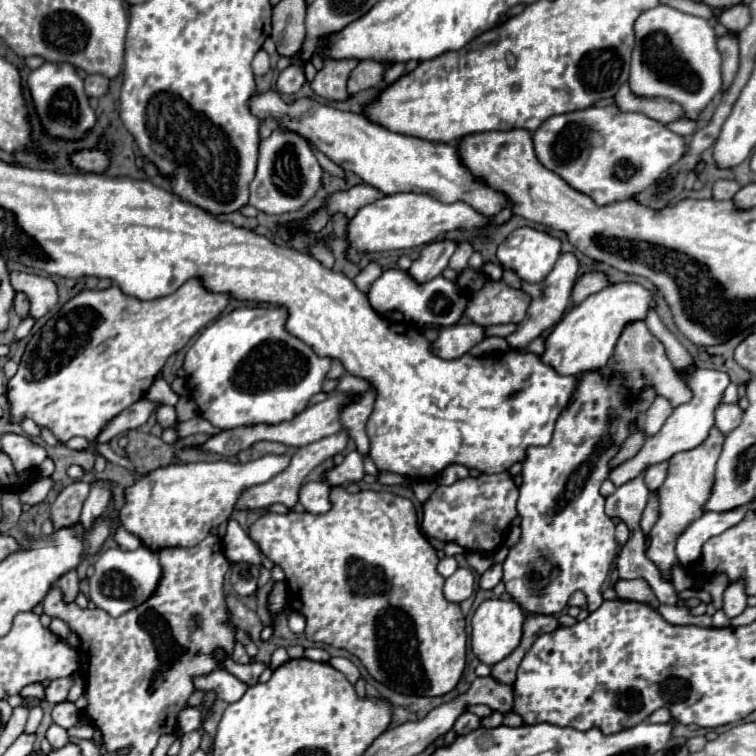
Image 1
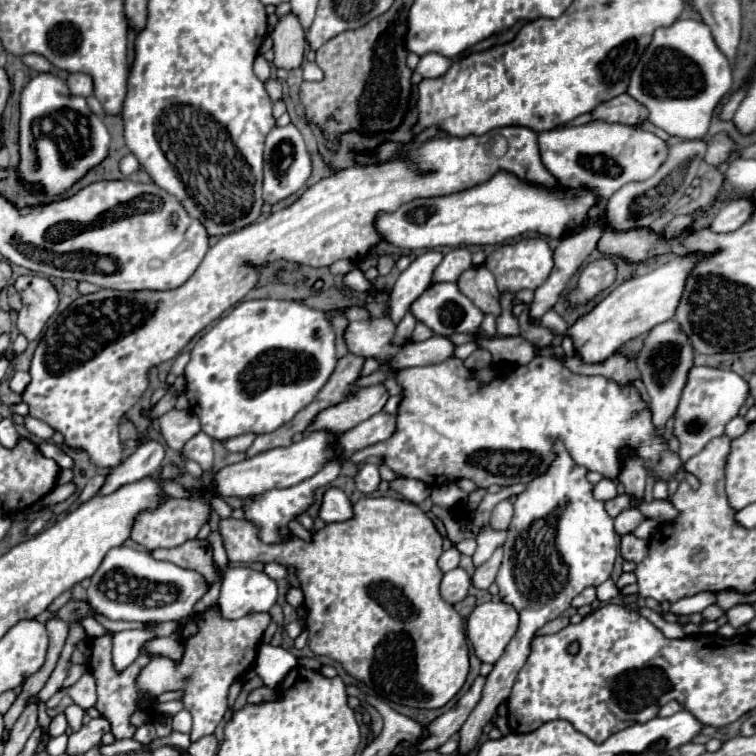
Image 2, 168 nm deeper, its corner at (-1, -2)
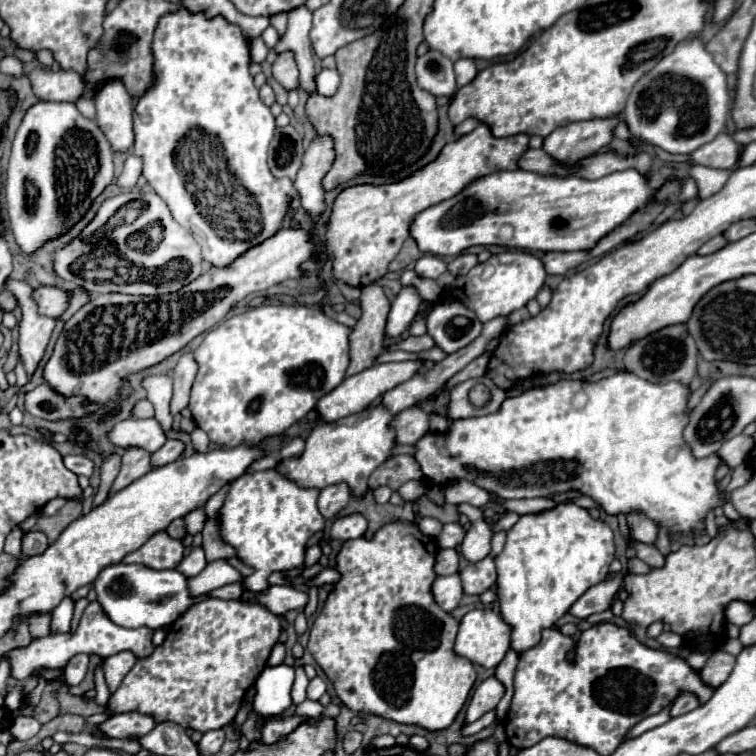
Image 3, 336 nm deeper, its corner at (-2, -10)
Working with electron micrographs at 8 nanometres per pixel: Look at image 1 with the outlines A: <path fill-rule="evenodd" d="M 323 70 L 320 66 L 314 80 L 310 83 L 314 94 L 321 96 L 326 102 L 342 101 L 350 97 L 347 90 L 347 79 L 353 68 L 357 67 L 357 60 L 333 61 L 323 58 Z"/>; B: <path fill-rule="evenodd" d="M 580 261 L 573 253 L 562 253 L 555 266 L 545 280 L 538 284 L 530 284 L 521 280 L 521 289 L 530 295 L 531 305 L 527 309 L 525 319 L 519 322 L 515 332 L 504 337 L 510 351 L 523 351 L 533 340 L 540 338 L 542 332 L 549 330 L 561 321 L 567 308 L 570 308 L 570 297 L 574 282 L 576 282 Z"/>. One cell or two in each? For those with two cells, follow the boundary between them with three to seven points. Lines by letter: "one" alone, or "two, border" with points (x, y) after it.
A: one
B: one

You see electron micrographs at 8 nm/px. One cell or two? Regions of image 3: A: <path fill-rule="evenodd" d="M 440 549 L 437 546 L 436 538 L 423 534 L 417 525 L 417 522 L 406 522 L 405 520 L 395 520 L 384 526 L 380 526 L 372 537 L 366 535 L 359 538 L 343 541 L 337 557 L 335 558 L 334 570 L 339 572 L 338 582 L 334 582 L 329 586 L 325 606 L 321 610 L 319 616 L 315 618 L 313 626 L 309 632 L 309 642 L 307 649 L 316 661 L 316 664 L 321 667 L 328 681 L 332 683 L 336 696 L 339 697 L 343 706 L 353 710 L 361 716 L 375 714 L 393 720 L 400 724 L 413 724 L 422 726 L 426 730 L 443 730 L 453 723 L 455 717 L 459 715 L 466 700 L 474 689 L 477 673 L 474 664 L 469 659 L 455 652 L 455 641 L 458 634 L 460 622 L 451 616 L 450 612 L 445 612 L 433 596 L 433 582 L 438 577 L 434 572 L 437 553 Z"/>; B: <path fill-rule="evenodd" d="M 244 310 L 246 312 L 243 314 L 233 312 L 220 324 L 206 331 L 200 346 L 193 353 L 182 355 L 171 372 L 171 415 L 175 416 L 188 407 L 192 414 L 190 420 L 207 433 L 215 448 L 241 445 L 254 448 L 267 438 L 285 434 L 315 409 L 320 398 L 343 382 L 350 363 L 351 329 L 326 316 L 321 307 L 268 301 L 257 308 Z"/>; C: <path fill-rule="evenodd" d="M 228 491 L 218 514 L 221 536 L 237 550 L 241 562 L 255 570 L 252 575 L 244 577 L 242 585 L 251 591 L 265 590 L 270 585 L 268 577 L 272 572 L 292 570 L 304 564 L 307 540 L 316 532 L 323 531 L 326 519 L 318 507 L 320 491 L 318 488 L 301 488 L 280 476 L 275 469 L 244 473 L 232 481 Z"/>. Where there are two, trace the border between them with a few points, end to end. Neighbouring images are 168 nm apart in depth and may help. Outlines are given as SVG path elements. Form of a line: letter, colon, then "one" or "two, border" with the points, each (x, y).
A: one
B: two, border (193, 352), (197, 371), (190, 387), (188, 406)
C: one

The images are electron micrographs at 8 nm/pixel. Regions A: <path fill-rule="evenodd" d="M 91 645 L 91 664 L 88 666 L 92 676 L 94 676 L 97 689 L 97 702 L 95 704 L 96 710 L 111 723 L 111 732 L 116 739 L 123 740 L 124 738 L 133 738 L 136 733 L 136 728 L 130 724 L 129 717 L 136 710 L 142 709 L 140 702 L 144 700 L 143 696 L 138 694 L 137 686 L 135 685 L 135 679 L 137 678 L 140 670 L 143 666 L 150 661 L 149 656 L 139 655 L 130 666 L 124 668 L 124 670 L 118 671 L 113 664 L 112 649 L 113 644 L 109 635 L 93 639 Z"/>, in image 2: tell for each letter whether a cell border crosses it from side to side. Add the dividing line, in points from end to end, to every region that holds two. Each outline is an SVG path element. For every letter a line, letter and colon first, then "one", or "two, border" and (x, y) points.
A: one

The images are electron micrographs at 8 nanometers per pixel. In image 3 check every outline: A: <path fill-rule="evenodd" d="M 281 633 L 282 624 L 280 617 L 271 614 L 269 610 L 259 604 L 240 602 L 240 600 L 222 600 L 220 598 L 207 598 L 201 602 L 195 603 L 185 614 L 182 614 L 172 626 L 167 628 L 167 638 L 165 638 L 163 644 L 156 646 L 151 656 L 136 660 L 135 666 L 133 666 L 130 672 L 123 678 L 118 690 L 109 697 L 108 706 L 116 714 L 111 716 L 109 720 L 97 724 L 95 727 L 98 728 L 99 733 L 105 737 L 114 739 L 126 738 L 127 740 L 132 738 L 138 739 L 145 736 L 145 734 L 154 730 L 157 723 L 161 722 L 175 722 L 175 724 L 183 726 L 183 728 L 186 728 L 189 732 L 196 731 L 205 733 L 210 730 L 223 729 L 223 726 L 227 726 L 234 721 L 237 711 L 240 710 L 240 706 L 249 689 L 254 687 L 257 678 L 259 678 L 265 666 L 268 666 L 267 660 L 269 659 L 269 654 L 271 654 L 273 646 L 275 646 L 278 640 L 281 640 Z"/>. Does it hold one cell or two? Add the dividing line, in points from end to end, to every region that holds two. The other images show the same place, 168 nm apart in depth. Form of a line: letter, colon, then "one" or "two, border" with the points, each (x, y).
A: two, border (116, 714), (134, 710), (150, 715), (157, 722)

